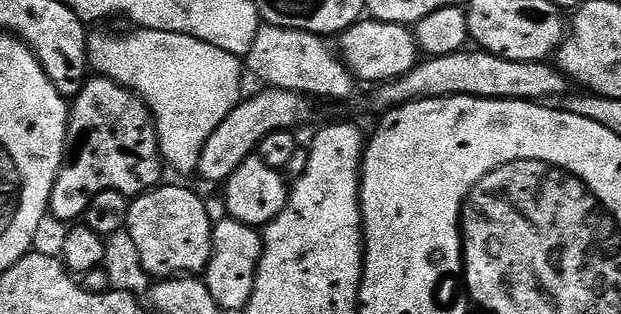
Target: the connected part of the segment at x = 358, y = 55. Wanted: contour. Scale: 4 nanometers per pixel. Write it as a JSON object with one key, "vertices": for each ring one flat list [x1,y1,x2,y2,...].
{"vertices":[[371,17,342,32,338,39,338,54,359,82,361,79,364,83,376,83,375,85,392,83,402,78,422,59,422,52,411,26,378,21]]}

